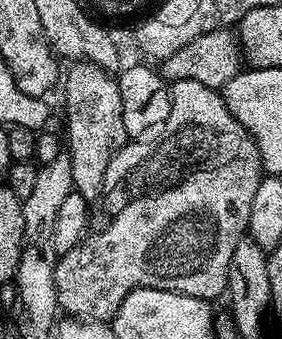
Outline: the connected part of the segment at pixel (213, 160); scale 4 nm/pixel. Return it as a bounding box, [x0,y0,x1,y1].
[53,79,262,323]

